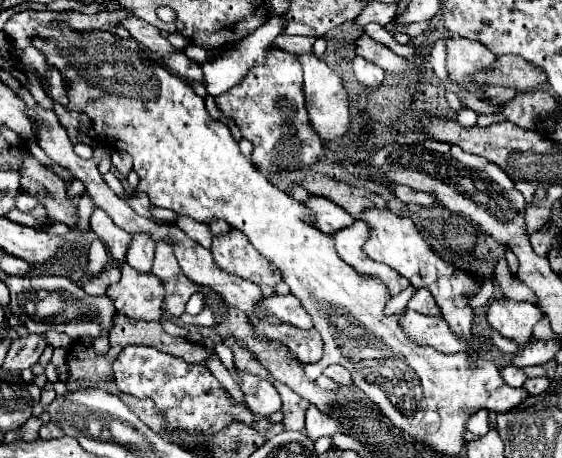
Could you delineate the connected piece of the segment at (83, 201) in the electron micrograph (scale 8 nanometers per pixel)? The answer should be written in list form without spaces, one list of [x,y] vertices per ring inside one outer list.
[[[83,192],[79,198],[77,198],[77,210],[79,210],[79,226],[75,228],[79,234],[85,234],[89,228],[89,216],[91,216],[91,210],[93,210],[93,198]]]

